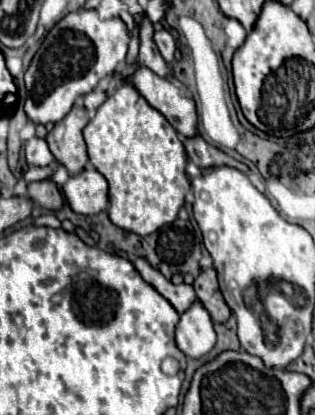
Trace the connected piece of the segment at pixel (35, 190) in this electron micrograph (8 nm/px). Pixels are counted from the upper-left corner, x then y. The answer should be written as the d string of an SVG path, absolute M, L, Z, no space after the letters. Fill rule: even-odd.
M53 178L41 180L41 182L29 182L29 198L33 198L35 204L39 204L47 210L59 210L61 202L63 202Z

